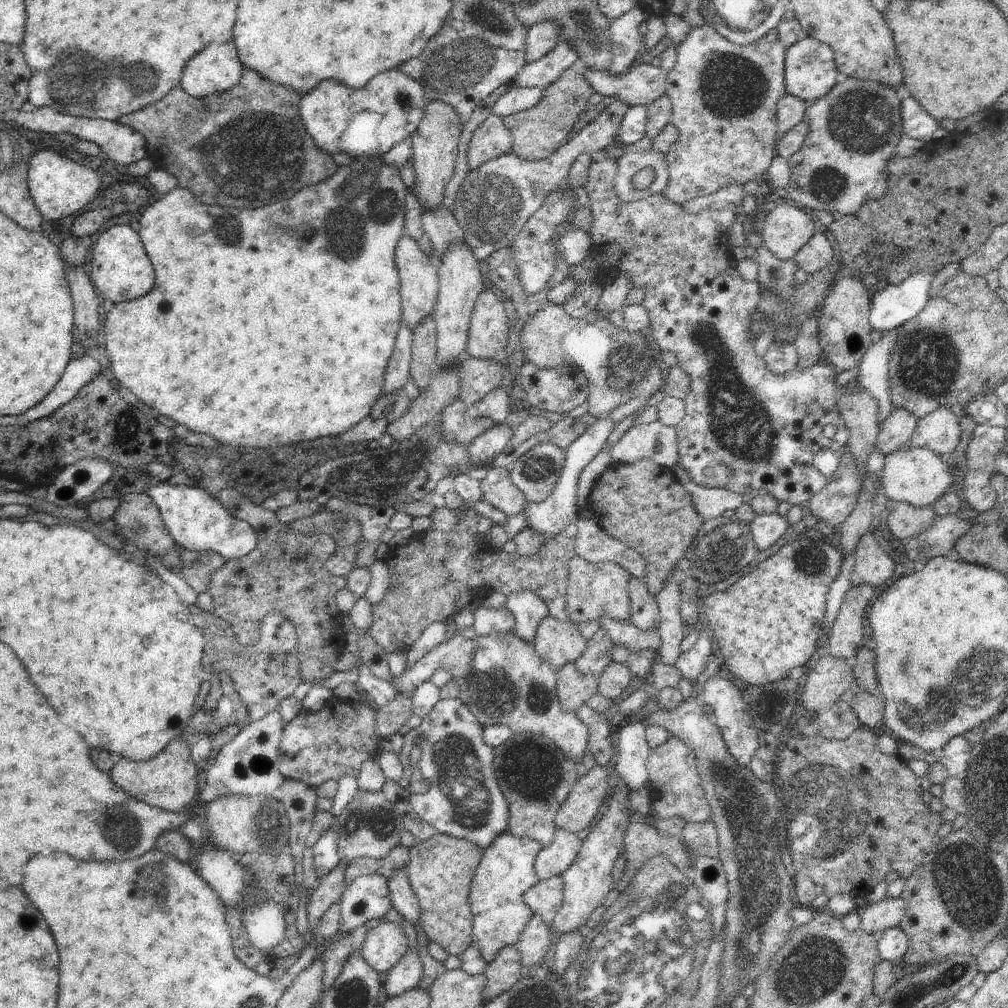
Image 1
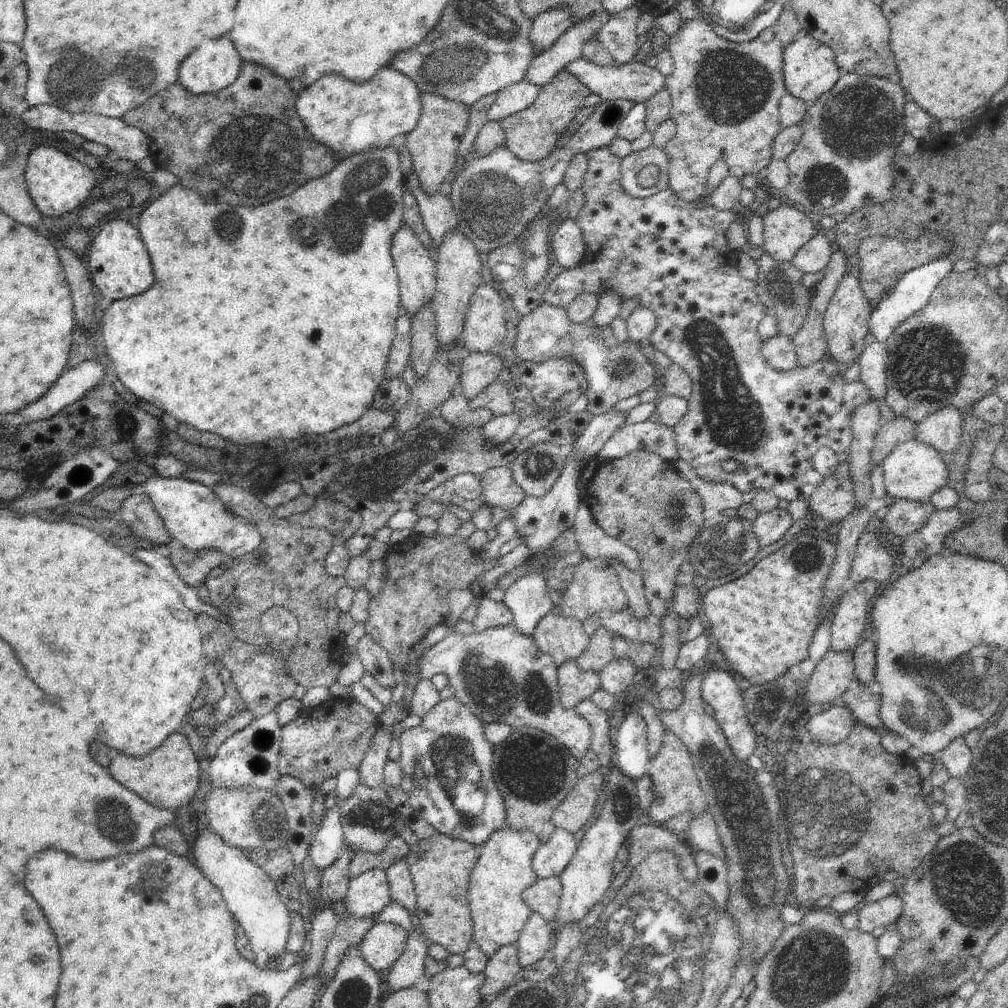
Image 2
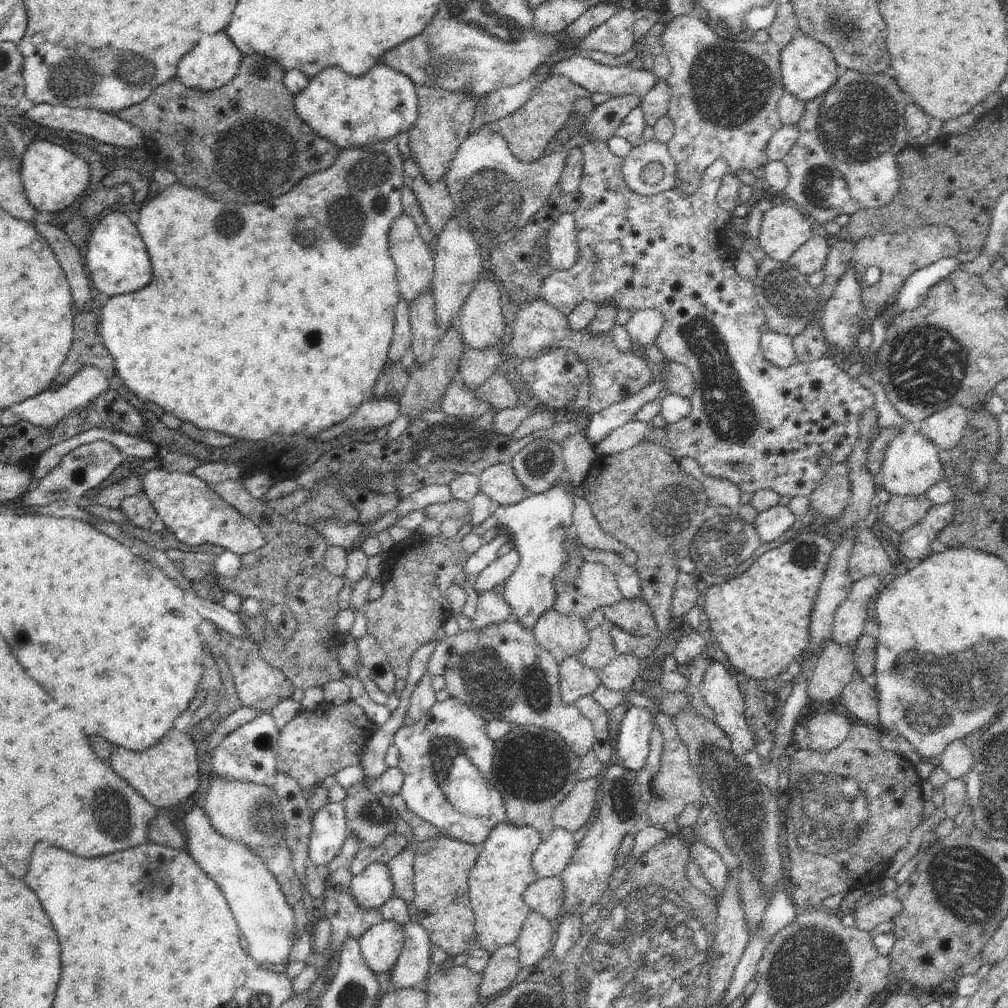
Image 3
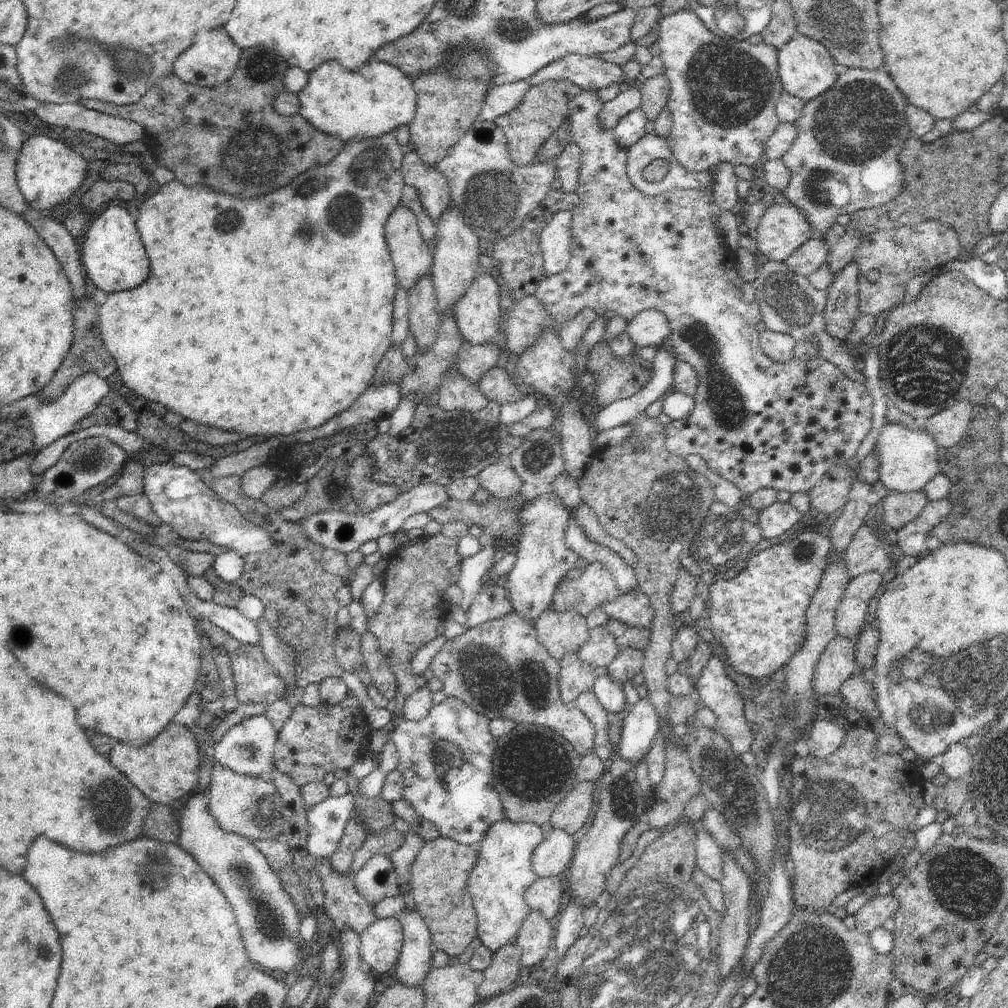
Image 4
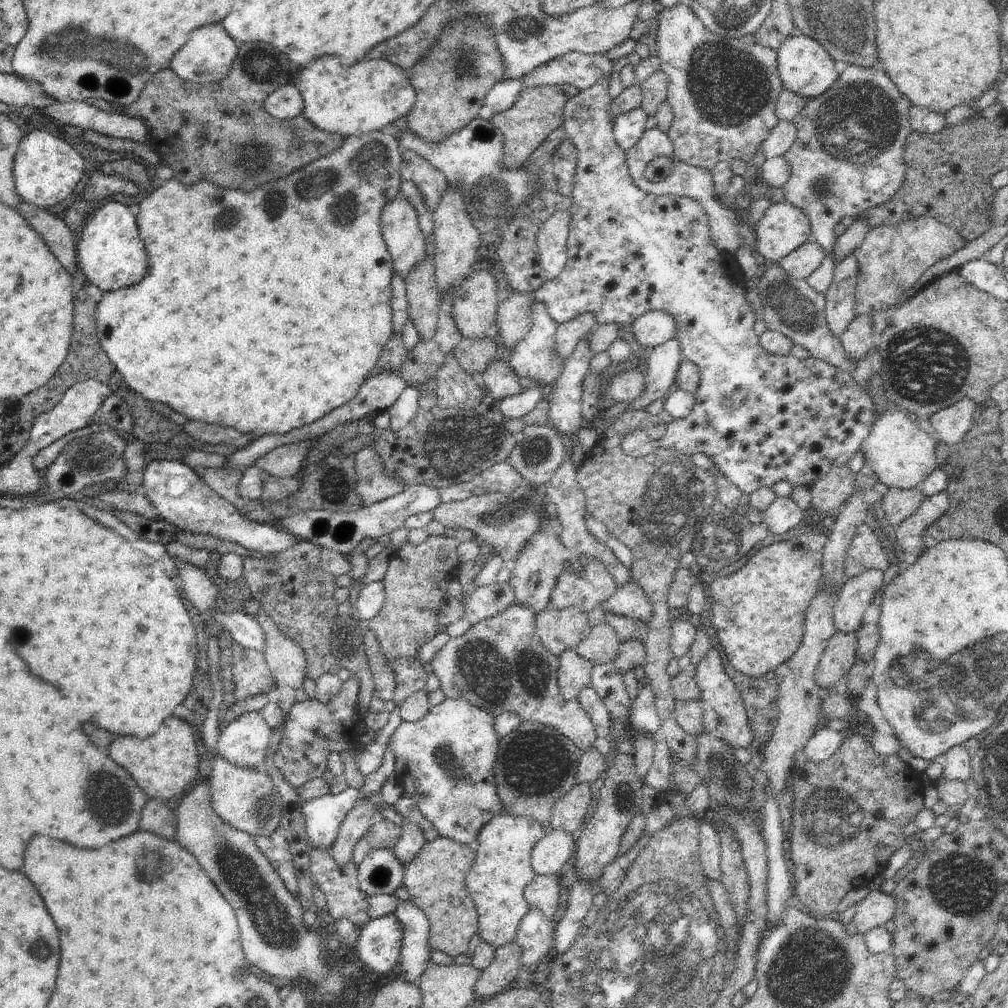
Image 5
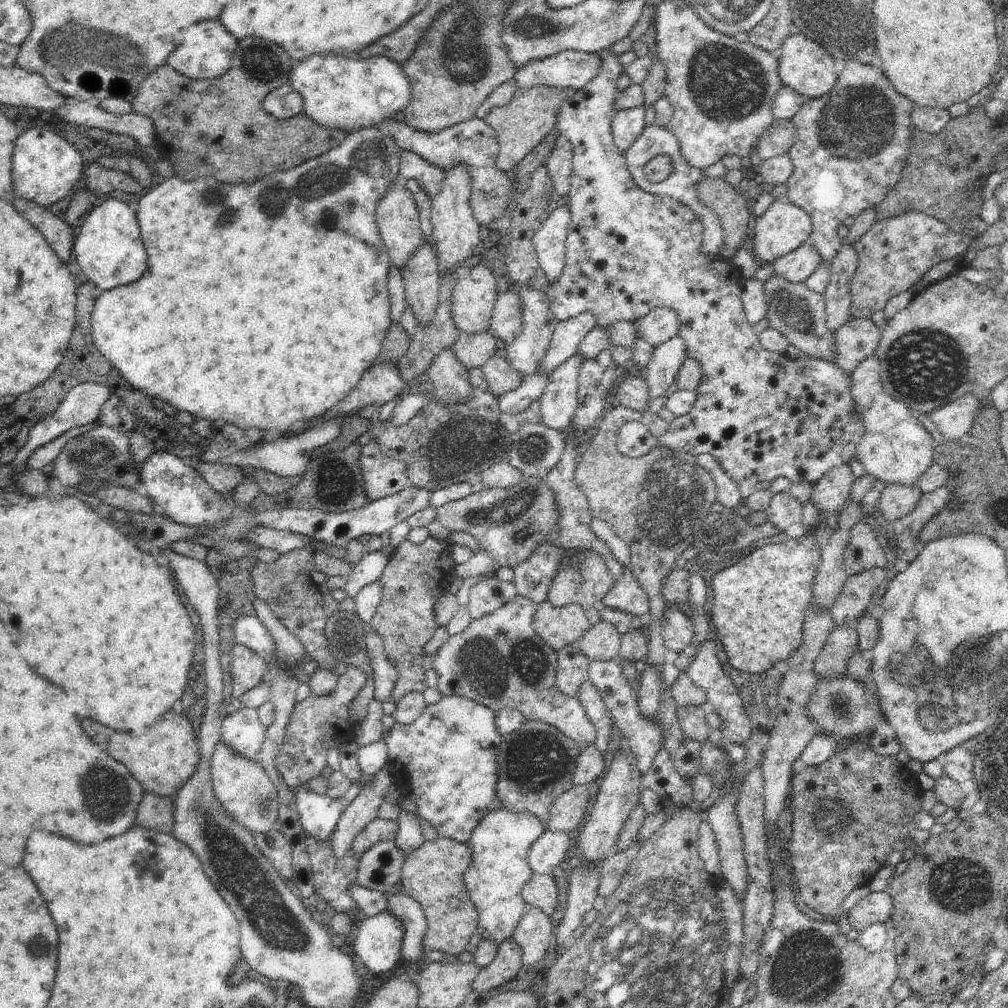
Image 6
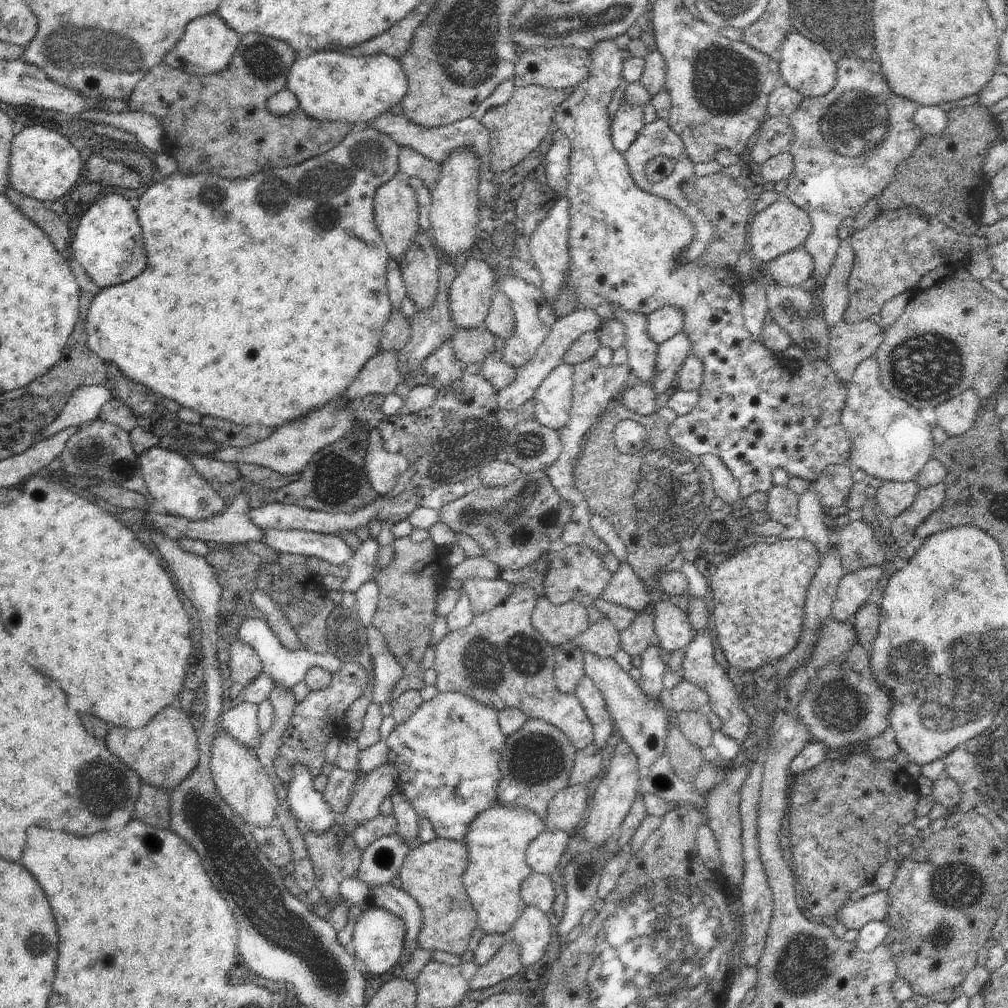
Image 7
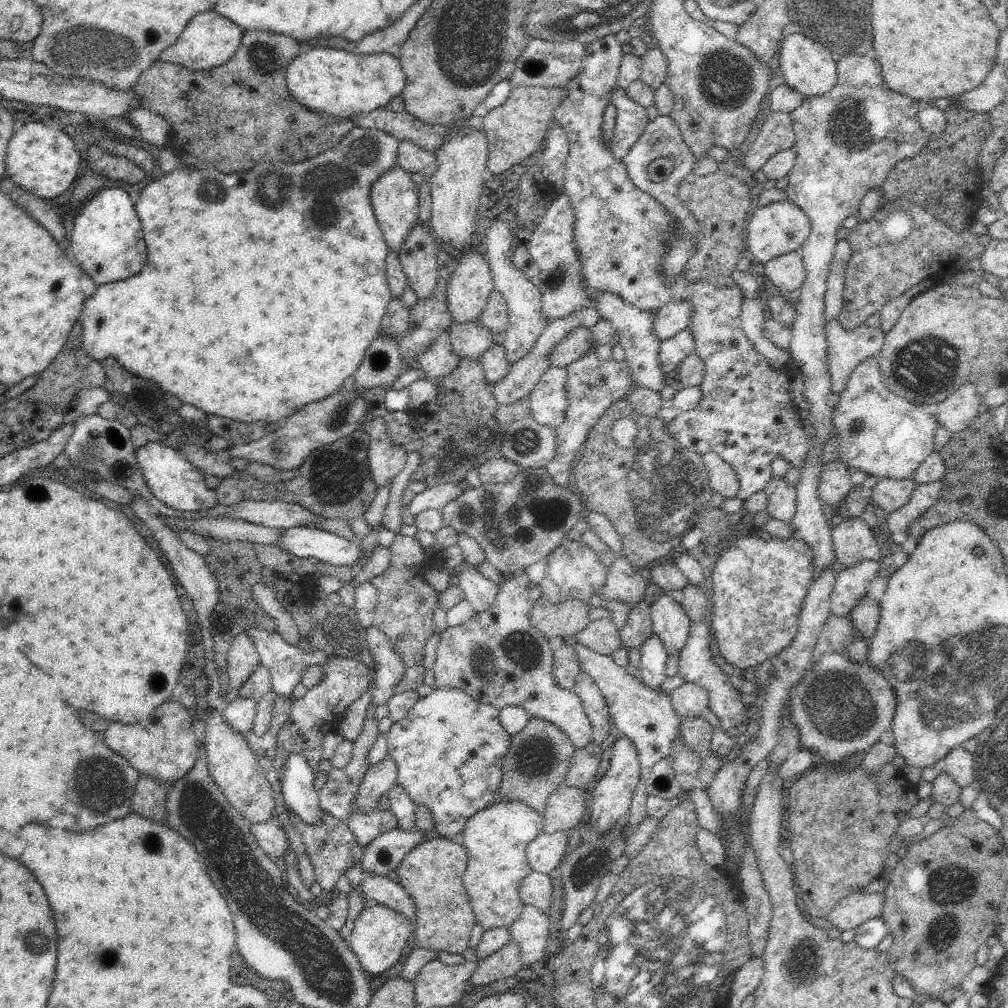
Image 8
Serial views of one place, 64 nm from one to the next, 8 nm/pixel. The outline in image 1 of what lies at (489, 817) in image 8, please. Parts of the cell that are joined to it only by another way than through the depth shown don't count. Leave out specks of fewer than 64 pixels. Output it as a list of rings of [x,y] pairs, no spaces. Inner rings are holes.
[[[502,832],[492,846],[485,848],[472,878],[468,902],[473,914],[471,944],[478,948],[482,958],[490,964],[494,957],[508,945],[519,941],[520,933],[526,928],[533,910],[524,902],[523,894],[538,881],[533,864],[543,844],[528,838]]]

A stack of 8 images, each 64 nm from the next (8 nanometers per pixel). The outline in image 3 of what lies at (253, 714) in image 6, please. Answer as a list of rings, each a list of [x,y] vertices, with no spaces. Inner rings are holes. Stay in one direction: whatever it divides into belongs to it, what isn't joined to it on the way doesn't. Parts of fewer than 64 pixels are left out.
[[[268,711],[262,712],[242,728],[234,730],[212,752],[211,775],[214,777],[220,776],[228,782],[238,780],[238,782],[254,782],[254,784],[272,784],[273,778],[278,774],[276,757],[278,754],[279,731],[274,716]]]

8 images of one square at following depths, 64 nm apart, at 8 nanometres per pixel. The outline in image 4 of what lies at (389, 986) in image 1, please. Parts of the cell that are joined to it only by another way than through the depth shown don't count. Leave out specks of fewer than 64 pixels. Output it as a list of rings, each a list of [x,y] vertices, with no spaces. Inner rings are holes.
[[[416,909],[404,910],[399,922],[403,927],[403,946],[396,964],[396,980],[408,987],[419,987],[432,969],[434,949],[428,926]]]

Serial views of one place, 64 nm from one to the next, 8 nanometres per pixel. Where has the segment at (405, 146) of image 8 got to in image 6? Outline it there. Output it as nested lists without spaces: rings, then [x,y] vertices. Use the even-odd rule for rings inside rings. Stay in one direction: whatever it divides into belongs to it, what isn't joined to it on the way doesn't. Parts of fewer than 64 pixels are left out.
[[[402,151],[399,159],[399,174],[415,179],[432,200],[444,181],[445,172],[411,151]]]

